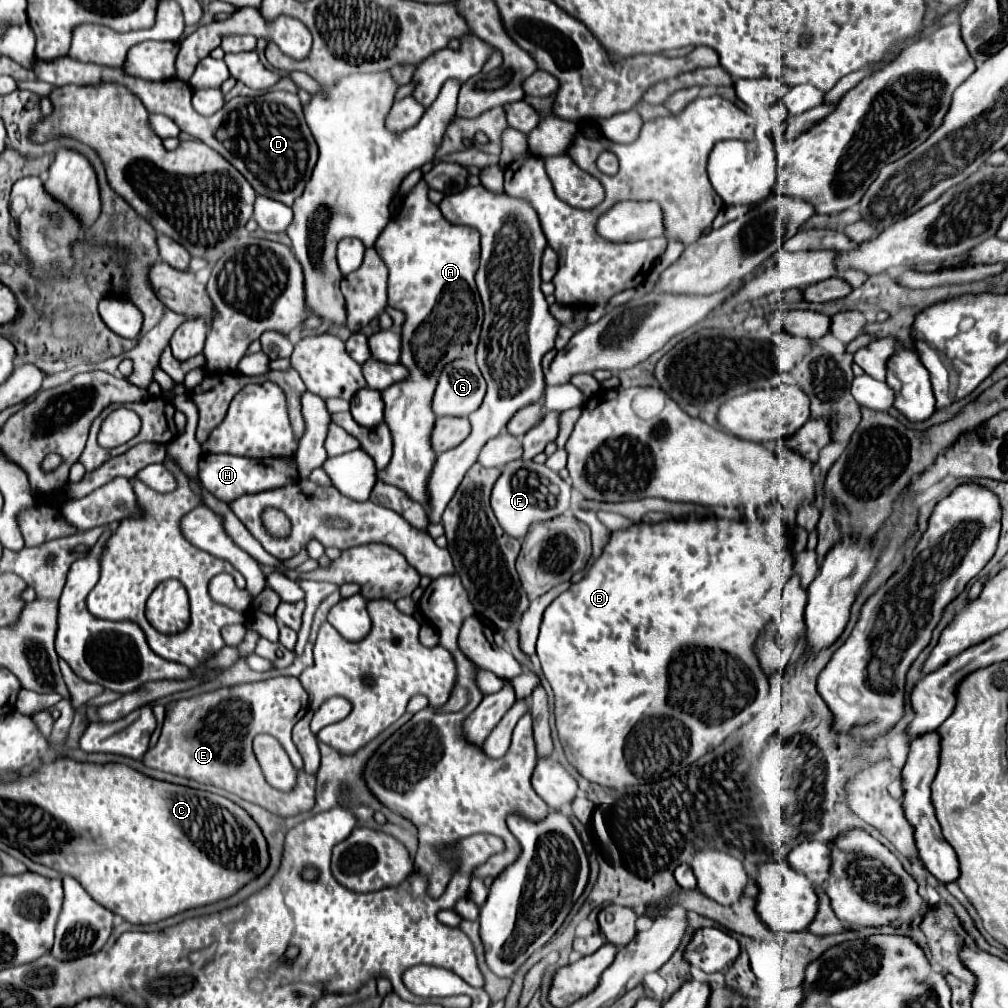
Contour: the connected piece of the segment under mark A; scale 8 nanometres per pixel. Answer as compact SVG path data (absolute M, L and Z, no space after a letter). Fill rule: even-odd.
M418 181L408 195L404 195L398 211L390 219L388 227L380 233L374 249L386 263L390 277L388 277L388 303L402 311L406 315L402 323L402 353L400 363L408 367L408 379L404 383L394 383L388 387L388 391L382 391L384 399L384 421L390 427L394 453L384 471L376 473L376 479L388 485L394 485L402 491L406 491L414 501L428 507L428 491L426 483L432 471L432 465L436 461L436 453L430 445L430 433L436 421L436 415L432 411L432 397L438 383L438 367L440 371L444 365L462 359L472 357L478 347L480 339L480 327L482 327L482 301L474 283L474 275L478 271L478 259L480 259L480 233L468 225L452 225L444 219L438 205L434 205L428 199L428 185L424 181Z

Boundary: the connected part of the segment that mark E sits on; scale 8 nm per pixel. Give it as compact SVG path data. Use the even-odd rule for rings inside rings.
M274 677L256 683L222 687L190 699L174 701L166 707L164 731L150 751L142 757L146 767L172 775L188 777L198 783L222 787L250 803L264 807L280 817L306 813L314 807L316 777L302 771L304 761L292 743L292 727L308 705L308 693L296 677ZM260 733L274 735L286 749L300 779L292 791L278 791L266 783L252 751L252 739Z

